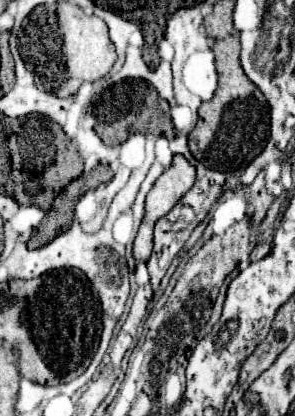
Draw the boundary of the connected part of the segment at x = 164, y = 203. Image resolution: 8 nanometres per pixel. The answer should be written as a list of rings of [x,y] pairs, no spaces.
[[[174,155],[172,165],[156,179],[154,187],[146,195],[146,213],[134,245],[136,257],[140,255],[144,261],[146,257],[150,257],[150,245],[142,247],[142,239],[148,239],[148,243],[152,243],[154,223],[176,205],[176,201],[194,185],[194,181],[196,181],[194,167],[182,155]]]

